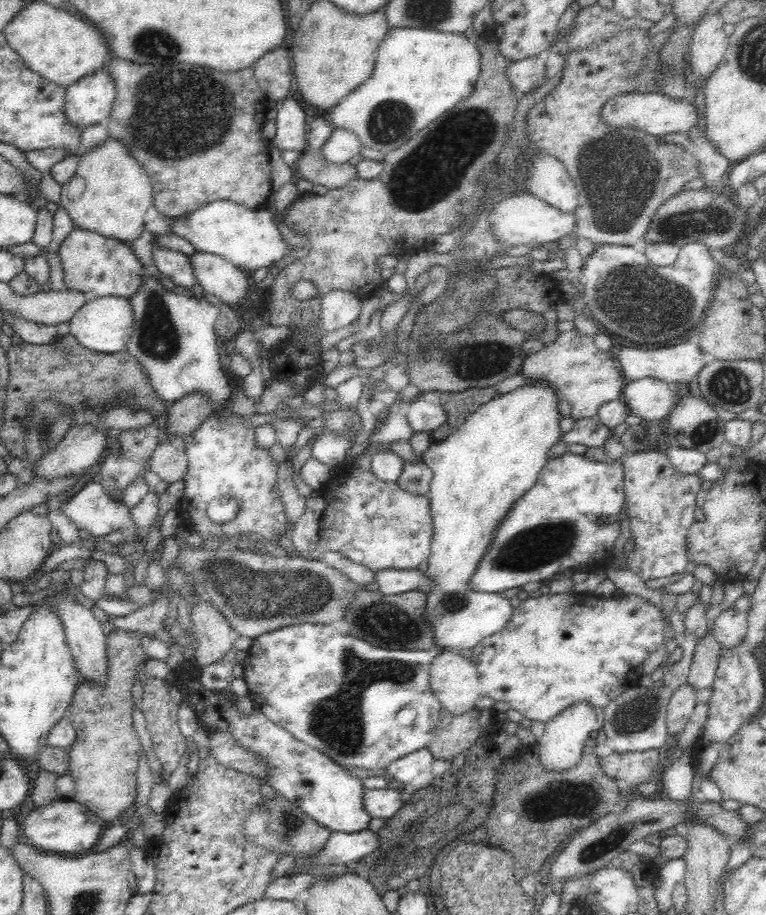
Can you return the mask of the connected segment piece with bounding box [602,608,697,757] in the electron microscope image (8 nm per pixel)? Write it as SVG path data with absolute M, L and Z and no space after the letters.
M676 608L670 612L669 620L675 630L675 640L682 646L682 659L665 668L664 679L660 688L626 688L622 696L612 700L603 714L605 717L604 731L606 731L606 740L604 740L604 750L602 754L605 757L614 754L634 754L634 752L646 752L646 750L660 750L666 743L668 735L668 725L666 725L666 714L669 706L669 699L672 694L680 689L680 686L688 682L689 666L692 662L692 652L694 652L697 638L693 632L686 630L683 621L684 615Z

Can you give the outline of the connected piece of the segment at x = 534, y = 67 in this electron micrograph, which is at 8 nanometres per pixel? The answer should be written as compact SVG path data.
M539 55L511 61L510 66L506 68L506 76L516 96L521 97L524 92L530 92L543 84L544 68L545 60Z

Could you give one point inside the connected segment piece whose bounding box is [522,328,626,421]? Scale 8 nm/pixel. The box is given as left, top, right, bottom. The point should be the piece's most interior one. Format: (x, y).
(587, 377)

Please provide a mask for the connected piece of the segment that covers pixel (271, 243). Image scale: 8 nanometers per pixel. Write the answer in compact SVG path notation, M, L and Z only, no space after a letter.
M216 200L191 214L167 220L172 234L191 243L195 250L221 256L247 273L278 263L291 250L273 222L273 214L264 206L248 209L230 200Z

